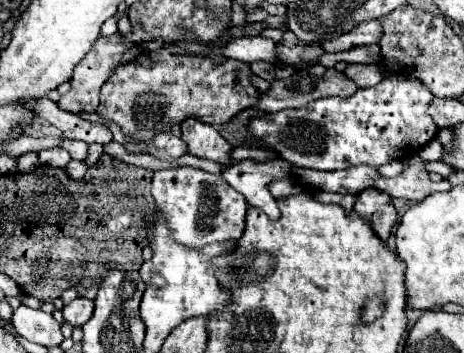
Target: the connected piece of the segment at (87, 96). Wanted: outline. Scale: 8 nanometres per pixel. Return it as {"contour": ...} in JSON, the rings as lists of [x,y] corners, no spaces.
{"contour":[[[115,33],[111,37],[99,37],[97,43],[93,45],[93,49],[87,53],[87,57],[83,59],[81,65],[77,65],[77,71],[71,77],[71,89],[59,99],[59,107],[63,111],[71,111],[71,113],[81,113],[81,111],[95,111],[99,105],[99,91],[101,85],[109,79],[109,75],[113,73],[113,69],[117,67],[117,63],[121,61],[123,53],[127,51],[129,45],[129,37],[123,37],[121,33]]]}

